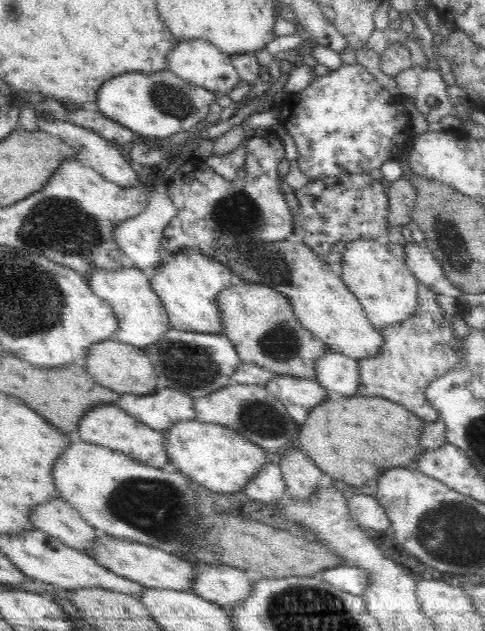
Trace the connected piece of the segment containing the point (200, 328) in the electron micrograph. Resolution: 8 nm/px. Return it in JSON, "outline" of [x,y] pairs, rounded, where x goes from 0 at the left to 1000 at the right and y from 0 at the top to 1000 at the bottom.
{"outline":[[[379,393],[367,401],[355,403],[355,406],[342,406],[328,417],[328,422],[309,431],[309,452],[334,474],[334,482],[346,493],[346,509],[351,509],[355,521],[369,525],[458,528],[462,512],[458,512],[449,469],[482,448],[485,441],[478,434],[478,426],[470,425],[468,420],[460,420],[454,414],[445,414],[445,409],[421,406],[406,395]]]}

